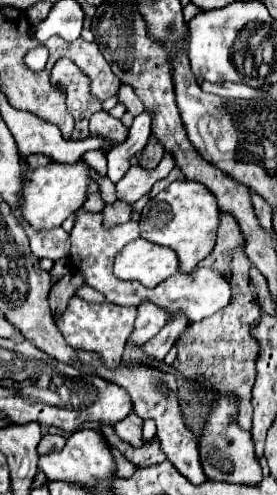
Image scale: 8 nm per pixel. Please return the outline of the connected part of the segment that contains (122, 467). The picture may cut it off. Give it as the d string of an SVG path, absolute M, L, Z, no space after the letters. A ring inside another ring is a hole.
M110 446L110 451L112 451L114 463L116 463L116 475L118 475L118 477L130 477L130 475L136 471L136 467L134 467L132 463L128 463L128 461L124 459L124 455L122 455L116 447Z

